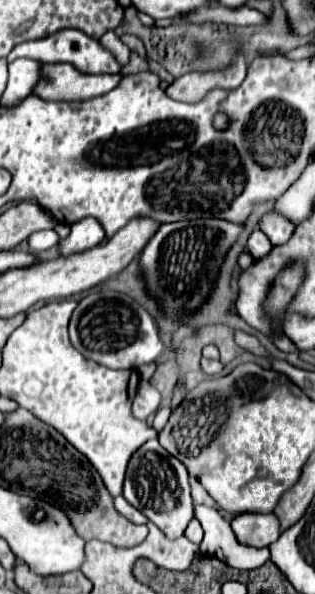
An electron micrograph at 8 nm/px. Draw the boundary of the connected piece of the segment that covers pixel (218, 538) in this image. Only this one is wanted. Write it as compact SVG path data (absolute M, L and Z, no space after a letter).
M194 506L194 516L200 520L204 528L200 554L218 558L238 570L254 570L262 566L266 560L270 560L268 548L242 546L236 540L230 522L226 522L216 510L210 510L206 506Z

